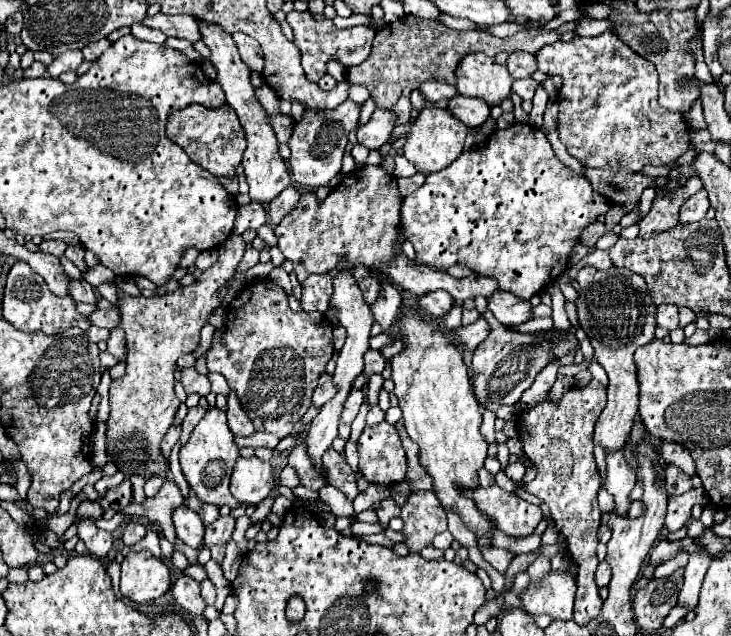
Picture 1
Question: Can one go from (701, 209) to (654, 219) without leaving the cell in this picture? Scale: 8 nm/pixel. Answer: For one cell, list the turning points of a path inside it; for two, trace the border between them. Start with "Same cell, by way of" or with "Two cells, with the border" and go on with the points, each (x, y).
Two cells, with the border (679, 223), (681, 206), (687, 201), (687, 198), (690, 198), (695, 192), (703, 188)

